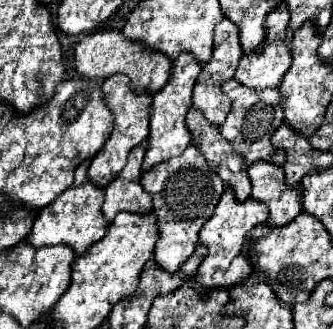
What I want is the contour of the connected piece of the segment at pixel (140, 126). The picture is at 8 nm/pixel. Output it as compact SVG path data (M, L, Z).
M113 74L111 78L107 78L103 82L103 94L107 98L109 108L113 110L115 128L113 128L109 140L105 142L105 146L95 154L95 158L91 160L91 166L89 166L89 180L99 186L107 186L123 170L131 148L135 148L149 136L149 110L151 110L153 98L147 92L133 90L133 86L129 86L129 84L131 84L131 80L125 74Z

